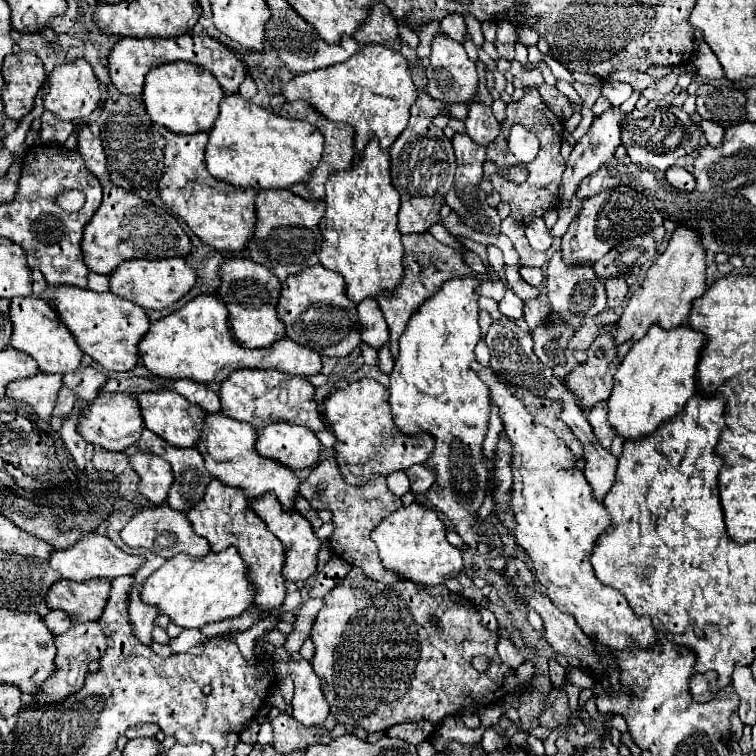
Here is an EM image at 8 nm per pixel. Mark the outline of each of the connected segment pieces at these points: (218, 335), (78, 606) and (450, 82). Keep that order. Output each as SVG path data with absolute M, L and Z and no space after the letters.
M199 295L179 311L151 323L143 341L139 343L139 357L143 365L161 379L191 379L197 383L221 383L237 369L275 369L289 375L315 375L321 371L321 357L307 347L297 345L289 337L265 349L241 347L229 327L225 303L213 295Z
M61 579L47 593L47 607L61 609L69 615L71 623L97 621L109 599L111 583L105 579L89 579L83 583Z
M435 35L431 43L431 57L429 57L429 67L425 69L427 75L427 87L425 91L433 99L441 99L449 105L453 103L471 103L475 93L477 93L477 71L475 63L469 61L465 49L461 43L445 37L445 35Z

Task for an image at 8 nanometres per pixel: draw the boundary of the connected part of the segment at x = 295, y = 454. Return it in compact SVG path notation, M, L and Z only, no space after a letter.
M273 423L257 431L255 449L261 457L273 459L289 469L305 469L317 465L321 443L307 427Z

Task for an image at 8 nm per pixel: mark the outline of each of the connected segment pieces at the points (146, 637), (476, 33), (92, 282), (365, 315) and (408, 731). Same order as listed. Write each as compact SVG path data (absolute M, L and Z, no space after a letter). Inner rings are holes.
M133 589L131 603L129 603L129 619L131 619L131 625L133 625L135 637L147 647L151 647L151 631L153 631L155 617L157 617L157 609L143 603L139 599L137 589Z
M469 14L464 16L465 23L467 24L467 31L470 34L473 43L477 47L481 47L484 43L481 23Z
M91 273L91 275L87 277L87 285L89 285L89 289L93 289L93 291L109 291L107 275L97 275L97 273Z
M361 301L357 311L361 323L361 341L373 349L381 349L389 341L389 329L377 301Z
M419 721L419 723L393 725L393 729L387 729L385 735L387 735L387 737L399 737L399 739L409 741L409 743L413 743L413 745L419 745L419 743L427 741L433 731L435 731L433 723L429 723L429 721Z

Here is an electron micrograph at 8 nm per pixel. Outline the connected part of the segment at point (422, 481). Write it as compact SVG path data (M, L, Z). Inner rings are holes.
M413 465L413 467L405 469L405 475L411 481L411 493L427 493L427 489L435 481L435 473L431 469L427 469L425 465Z

